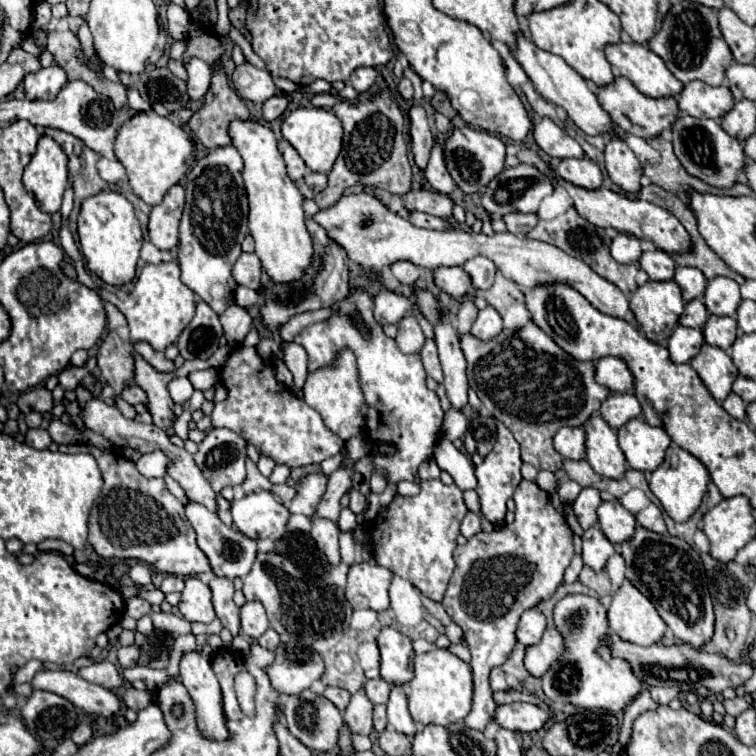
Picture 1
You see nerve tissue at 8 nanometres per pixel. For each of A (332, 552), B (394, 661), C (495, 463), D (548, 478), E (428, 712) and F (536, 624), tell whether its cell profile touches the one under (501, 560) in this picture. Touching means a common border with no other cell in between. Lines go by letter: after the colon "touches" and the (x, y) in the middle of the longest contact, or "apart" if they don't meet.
A: apart
B: apart
C: touches (516, 487)
D: touches (543, 488)
E: touches (472, 691)
F: touches (519, 620)

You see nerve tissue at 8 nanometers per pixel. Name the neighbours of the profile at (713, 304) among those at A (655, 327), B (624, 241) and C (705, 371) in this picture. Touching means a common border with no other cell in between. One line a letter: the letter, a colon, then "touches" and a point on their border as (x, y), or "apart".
A: apart
B: apart
C: apart

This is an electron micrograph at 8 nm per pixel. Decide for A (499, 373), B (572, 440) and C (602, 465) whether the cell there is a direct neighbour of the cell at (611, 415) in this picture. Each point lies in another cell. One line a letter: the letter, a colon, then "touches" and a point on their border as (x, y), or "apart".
A: touches (603, 401)
B: apart
C: touches (606, 421)

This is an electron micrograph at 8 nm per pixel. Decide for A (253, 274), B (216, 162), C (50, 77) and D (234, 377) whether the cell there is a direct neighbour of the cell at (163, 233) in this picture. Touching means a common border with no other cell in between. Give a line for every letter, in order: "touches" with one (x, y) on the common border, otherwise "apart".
A: apart
B: touches (182, 215)
C: apart
D: apart

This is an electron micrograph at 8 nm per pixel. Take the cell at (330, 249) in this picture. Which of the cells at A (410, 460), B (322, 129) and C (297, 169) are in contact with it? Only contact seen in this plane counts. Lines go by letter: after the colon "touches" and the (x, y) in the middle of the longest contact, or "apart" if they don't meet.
A: touches (343, 299)
B: apart
C: apart

